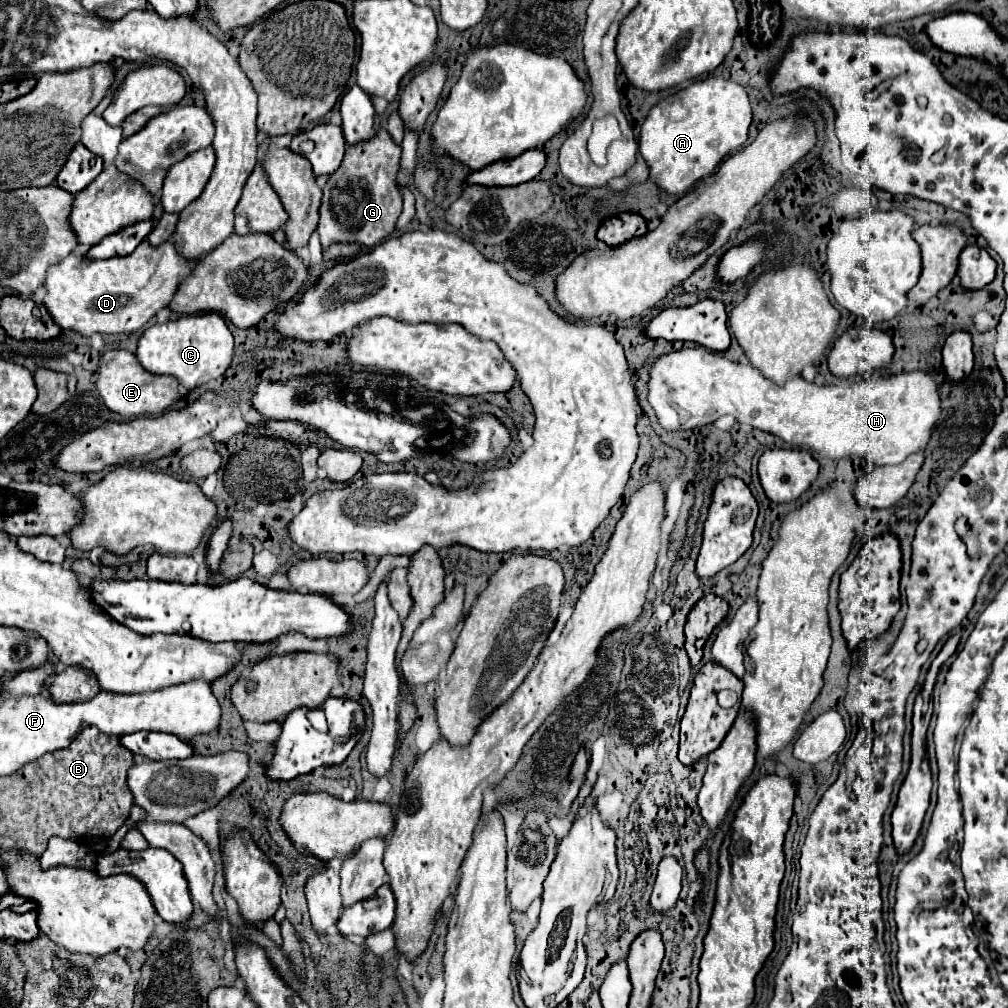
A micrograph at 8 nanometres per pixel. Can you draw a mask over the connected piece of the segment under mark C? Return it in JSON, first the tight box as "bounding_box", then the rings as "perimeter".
{"bounding_box":[135,314,233,388],"perimeter":[[[195,314],[169,320],[165,324],[155,324],[147,328],[135,352],[137,360],[151,374],[169,374],[179,380],[185,388],[197,388],[209,380],[219,378],[231,364],[233,356],[233,336],[221,314]]]}

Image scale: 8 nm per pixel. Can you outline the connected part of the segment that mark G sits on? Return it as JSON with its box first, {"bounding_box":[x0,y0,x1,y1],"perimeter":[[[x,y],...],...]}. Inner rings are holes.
{"bounding_box":[317,128,403,248],"perimeter":[[[379,128],[373,138],[347,148],[339,170],[335,170],[323,186],[317,226],[323,248],[331,246],[333,242],[359,242],[373,248],[393,234],[403,204],[395,182],[399,158],[401,146],[393,142],[385,128]]]}

